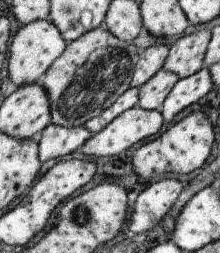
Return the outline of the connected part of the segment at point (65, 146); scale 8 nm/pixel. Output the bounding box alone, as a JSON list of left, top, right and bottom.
[36,122,92,163]

